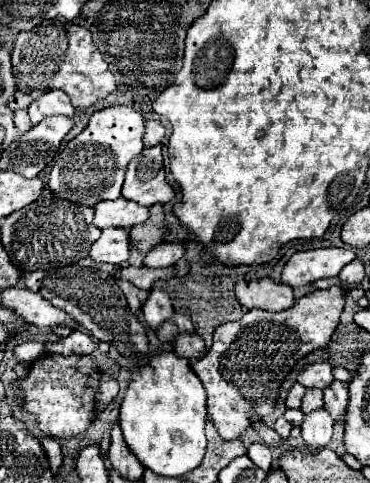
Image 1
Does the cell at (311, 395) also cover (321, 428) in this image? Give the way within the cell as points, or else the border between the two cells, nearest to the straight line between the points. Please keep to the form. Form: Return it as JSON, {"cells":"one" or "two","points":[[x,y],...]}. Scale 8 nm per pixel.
{"cells":"two","points":[[305,415],[314,413],[316,412],[316,410],[321,410],[324,407]]}

